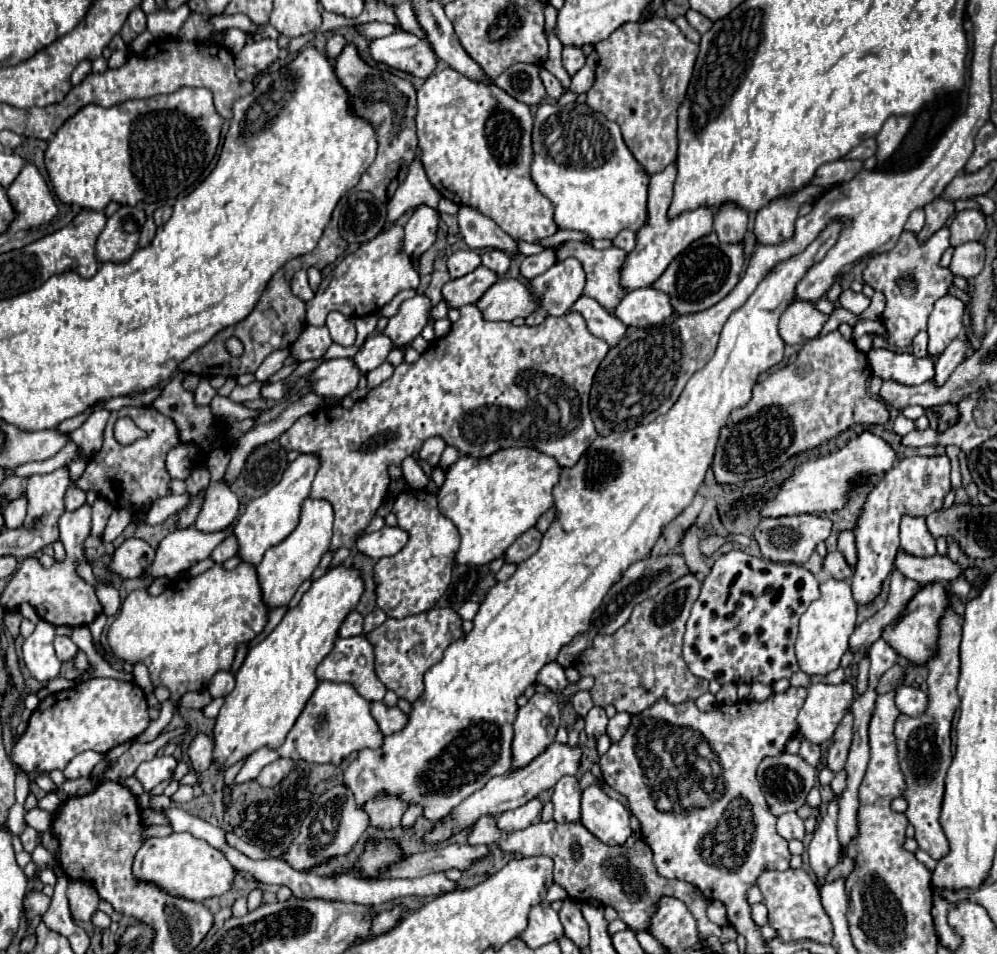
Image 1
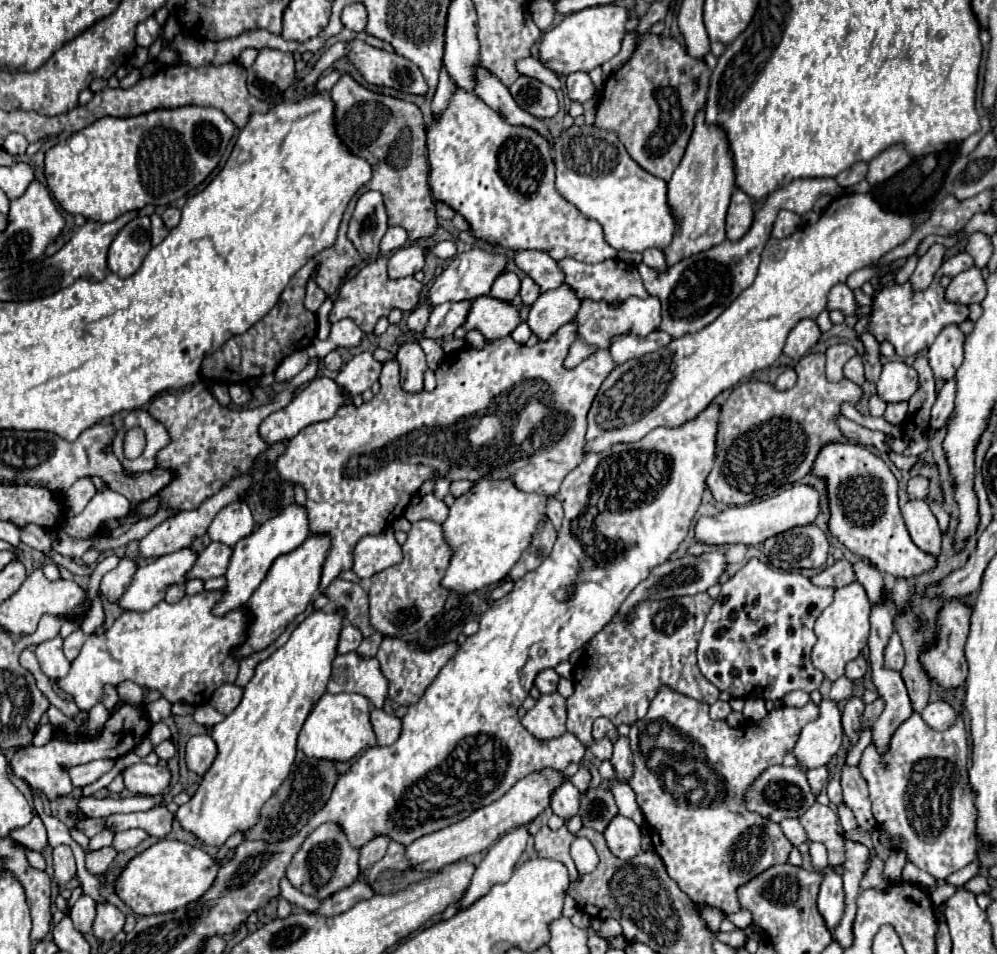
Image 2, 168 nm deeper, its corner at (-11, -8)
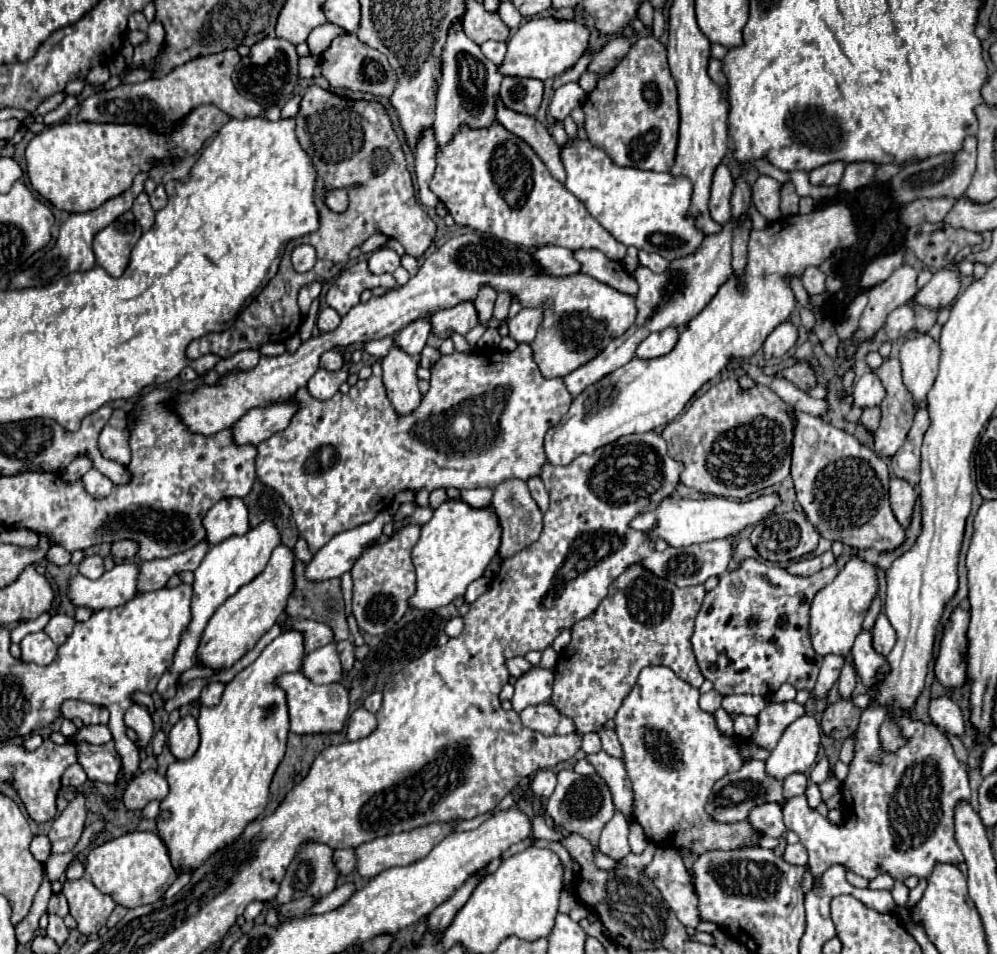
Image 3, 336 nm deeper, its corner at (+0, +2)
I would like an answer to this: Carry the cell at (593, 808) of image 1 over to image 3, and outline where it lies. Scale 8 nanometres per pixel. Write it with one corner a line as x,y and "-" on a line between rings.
615,812
615,816
607,822
607,826
601,832
599,850
611,856
613,860
621,860
631,852
627,844
627,836
629,836
629,822
625,820
623,814

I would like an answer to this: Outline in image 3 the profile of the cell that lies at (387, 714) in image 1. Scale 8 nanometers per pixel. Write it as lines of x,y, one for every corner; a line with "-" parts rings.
357,708
349,720
347,720
347,726
345,726
345,732
347,732
347,740
359,740
359,738
365,738
369,736
377,726
377,720
371,712
367,712
365,708

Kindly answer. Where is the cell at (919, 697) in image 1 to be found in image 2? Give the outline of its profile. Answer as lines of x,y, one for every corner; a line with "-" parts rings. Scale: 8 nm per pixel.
930,702
922,712
920,712
920,716
922,716
922,720
930,726
930,728
934,728
934,730
946,730
946,728
950,728
952,724
954,724
954,720
956,720
956,712
954,712
954,708
950,706
950,704
946,704
946,702

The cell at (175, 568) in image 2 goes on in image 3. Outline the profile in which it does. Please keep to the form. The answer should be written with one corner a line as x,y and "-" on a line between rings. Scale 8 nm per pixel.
121,562
113,570
105,572
97,580
89,580
81,574
69,578
67,584
67,598
73,606
85,606
91,610
101,608
115,608
137,594
137,574
139,568
135,564

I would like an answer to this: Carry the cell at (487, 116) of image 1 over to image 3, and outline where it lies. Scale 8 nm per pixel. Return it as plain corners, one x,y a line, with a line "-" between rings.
493,124
491,128
469,130
463,128
455,138
437,150
437,170
431,180
431,190
445,204
449,214
455,218
459,226
469,226
477,232
493,234
501,240
519,244
519,246
563,246
569,250
579,248
597,248
607,258
621,262
625,258
627,246
617,242
577,200
561,182
557,182
547,166
539,160
529,144
521,138
505,130
501,124

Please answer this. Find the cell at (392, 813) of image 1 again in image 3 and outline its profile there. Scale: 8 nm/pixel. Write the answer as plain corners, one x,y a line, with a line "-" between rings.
345,848
345,850
335,850
333,852
333,864
337,866
337,872
341,876
347,876
355,870
355,850

